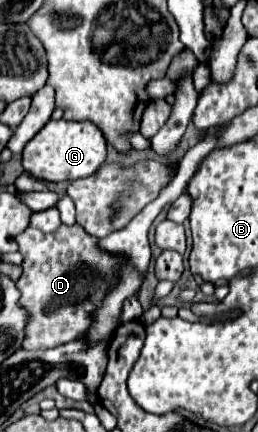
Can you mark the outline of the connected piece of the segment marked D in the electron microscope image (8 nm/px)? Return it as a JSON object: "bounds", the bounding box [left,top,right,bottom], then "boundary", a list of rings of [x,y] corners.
{"bounds":[17,223,123,349],"boundary":[[[79,223],[61,225],[53,233],[25,229],[17,239],[23,255],[23,273],[17,281],[21,299],[19,305],[27,311],[23,349],[51,349],[75,339],[81,339],[93,325],[93,313],[103,299],[119,283],[123,269],[121,253],[109,253],[99,247],[99,239],[83,231]]]}

